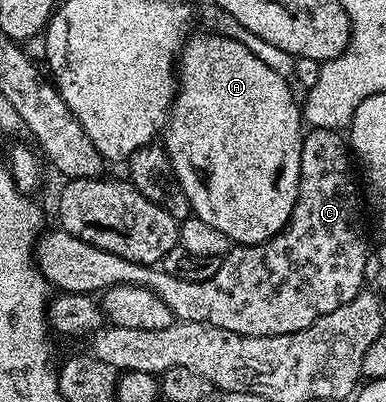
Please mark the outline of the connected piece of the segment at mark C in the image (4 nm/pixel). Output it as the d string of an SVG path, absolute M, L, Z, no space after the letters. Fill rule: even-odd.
M309 129L302 140L296 206L285 228L259 244L231 247L221 257L220 270L204 282L184 282L184 278L172 278L172 274L162 271L161 267L128 262L116 254L108 254L108 250L80 242L80 238L61 230L39 235L32 252L34 263L46 283L62 292L101 294L117 284L135 284L156 293L164 306L172 310L178 322L200 322L245 336L279 336L299 332L324 318L324 314L332 314L332 310L340 305L352 302L352 298L356 298L365 285L362 283L366 280L366 228L362 225L362 208L358 205L358 188L350 173L349 159L347 143L339 131Z

